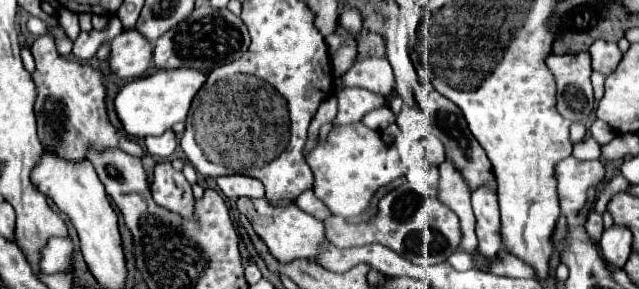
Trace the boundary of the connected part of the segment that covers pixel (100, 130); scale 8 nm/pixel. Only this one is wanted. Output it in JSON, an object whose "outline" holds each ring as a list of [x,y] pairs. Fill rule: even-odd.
{"outline":[[[39,36],[31,46],[35,58],[35,72],[31,74],[37,86],[35,100],[35,116],[37,116],[37,136],[45,148],[45,152],[53,152],[67,162],[87,160],[87,152],[119,148],[131,156],[143,158],[145,150],[137,140],[121,134],[107,116],[107,88],[103,82],[103,74],[89,64],[73,62],[61,58],[55,50],[53,36]]]}

